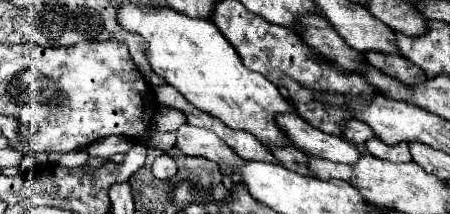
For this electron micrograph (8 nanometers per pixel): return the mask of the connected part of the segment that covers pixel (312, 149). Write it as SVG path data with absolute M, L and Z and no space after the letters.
M295 111L293 113L279 113L277 117L279 129L285 133L285 137L303 153L309 157L317 155L323 159L331 159L335 163L357 163L359 149L353 147L353 143L345 141L343 137L323 133L321 129L315 129L305 119L301 119Z

